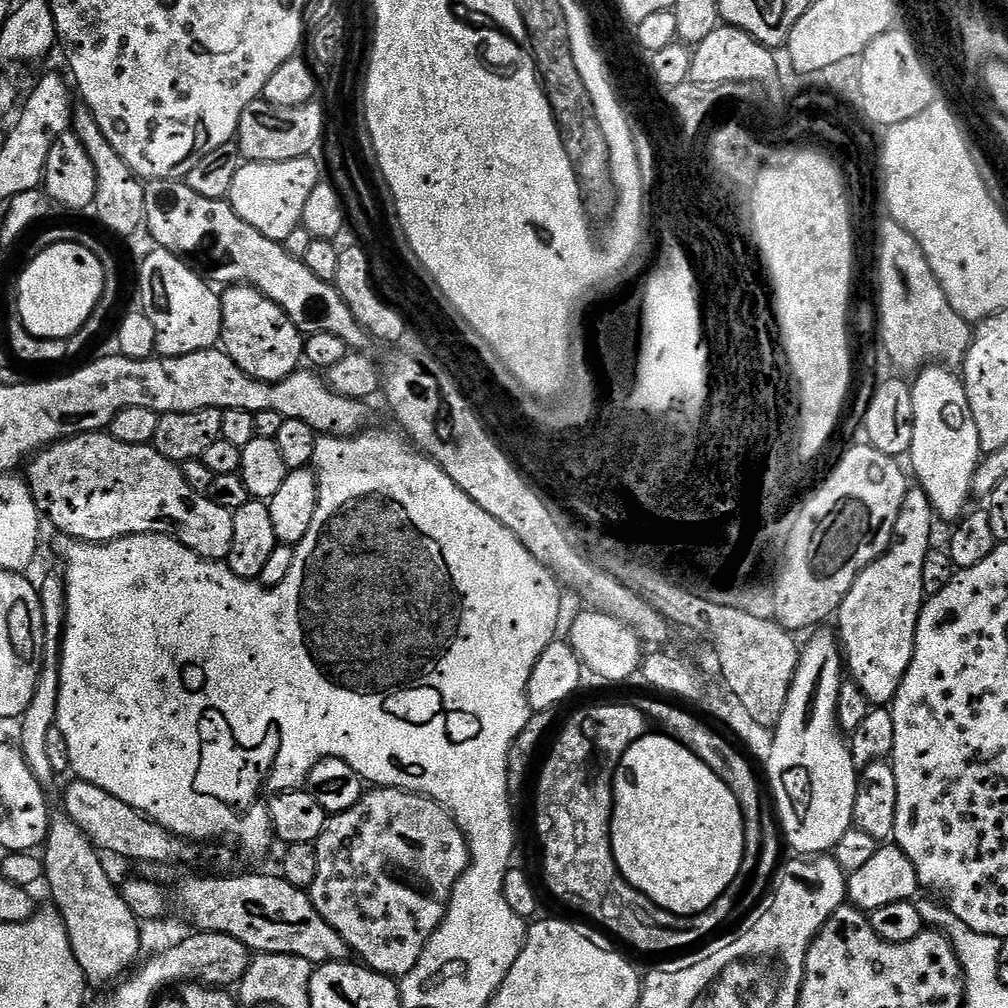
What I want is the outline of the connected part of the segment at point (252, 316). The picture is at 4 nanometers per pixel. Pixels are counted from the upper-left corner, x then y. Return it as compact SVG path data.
M247 284L225 287L220 296L220 305L222 306L222 330L220 331L222 350L247 376L273 384L301 367L304 360L305 337L300 329L294 326L294 322L290 322L290 318L282 310L282 306L278 306L256 288L250 288Z

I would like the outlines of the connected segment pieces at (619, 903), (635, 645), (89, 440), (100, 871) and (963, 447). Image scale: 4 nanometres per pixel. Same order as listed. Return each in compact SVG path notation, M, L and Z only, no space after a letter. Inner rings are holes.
M635 703L633 704L600 704L597 708L588 708L581 716L572 716L564 724L564 729L560 732L560 737L556 740L556 745L552 748L552 753L548 756L548 761L544 764L544 769L540 772L540 781L535 781L534 792L536 788L536 832L540 835L540 844L544 847L544 880L548 883L548 888L561 900L564 904L569 904L572 908L577 908L584 917L587 918L593 925L601 924L608 932L613 932L620 940L625 940L632 948L637 948L640 952L668 952L664 954L676 954L679 948L692 948L695 944L703 942L707 936L712 936L724 924L724 919L732 912L731 895L725 894L720 899L713 902L706 910L694 913L693 916L679 916L674 914L670 908L658 906L655 900L648 897L647 892L640 892L624 876L623 871L616 865L614 858L614 850L612 849L612 801L614 799L614 765L619 761L621 756L626 754L628 747L635 742L641 740L649 731L650 721L645 716L643 710Z
M599 610L580 612L572 620L572 629L566 633L566 639L578 654L580 663L589 673L592 672L600 680L609 680L612 684L620 684L639 673L641 663L646 655L645 645L638 634L630 626L626 626L618 618Z
M107 431L83 432L82 435L71 436L68 440L58 440L55 444L50 444L47 448L35 453L31 457L27 468L28 476L26 475L26 483L32 492L33 501L36 503L36 508L40 516L47 523L49 520L58 531L65 532L65 537L82 540L86 544L109 544L111 540L126 538L127 536L162 534L163 536L169 536L178 542L182 542L182 546L186 546L194 554L198 554L202 560L218 560L224 562L228 559L230 545L234 543L233 512L226 510L222 506L217 506L207 494L198 490L190 490L190 482L186 482L183 467L177 461L168 460L162 454L158 454L158 450L153 448L151 444L127 444L126 442L118 442L118 438L114 438Z
M63 810L51 813L48 837L42 845L42 859L44 880L52 891L55 911L64 919L68 946L74 950L74 958L84 972L85 981L89 985L115 985L141 959L141 922L126 906L117 881L108 877L100 861L101 853Z
M925 366L911 381L914 402L914 442L910 453L911 475L928 495L932 511L944 520L959 521L973 497L972 483L982 459L978 442L978 426L970 414L970 398L966 398L963 379L948 366Z

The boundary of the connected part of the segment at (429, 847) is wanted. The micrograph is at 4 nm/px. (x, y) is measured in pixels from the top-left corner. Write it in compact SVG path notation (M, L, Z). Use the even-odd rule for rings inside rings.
M376 786L365 791L362 799L354 802L354 806L350 806L350 810L342 810L329 815L326 826L316 840L315 846L318 854L318 874L310 889L312 905L318 910L318 914L322 914L322 918L326 918L326 922L330 922L330 926L334 926L334 930L338 930L338 934L342 934L342 938L347 942L349 949L355 955L357 952L361 956L357 957L367 967L373 968L376 972L381 972L384 976L403 978L416 965L426 942L434 934L434 930L438 930L438 926L444 921L454 886L459 882L461 874L468 869L470 863L468 838L464 835L464 831L457 826L451 814L442 805L435 804L430 797L420 796L416 792L406 792L402 788Z

